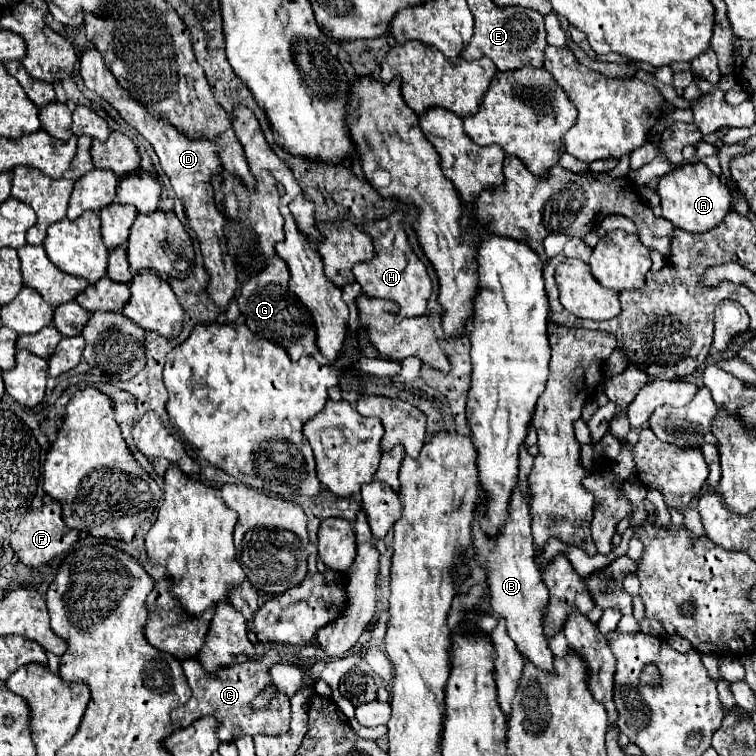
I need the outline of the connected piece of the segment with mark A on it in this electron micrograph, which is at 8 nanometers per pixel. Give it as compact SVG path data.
M702 162L686 164L674 170L672 174L662 176L658 180L658 194L662 198L662 216L676 228L686 230L690 234L704 234L716 228L730 212L730 200L732 200L726 184Z

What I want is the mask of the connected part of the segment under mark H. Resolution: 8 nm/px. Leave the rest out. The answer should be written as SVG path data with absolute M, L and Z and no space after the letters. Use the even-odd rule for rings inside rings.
M394 212L382 222L370 222L362 226L362 230L374 242L374 258L370 262L360 262L352 270L362 292L370 298L384 298L396 302L400 316L424 316L428 298L432 294L432 280L426 272L426 266L418 260L418 256L408 244L406 232L402 228L402 214Z

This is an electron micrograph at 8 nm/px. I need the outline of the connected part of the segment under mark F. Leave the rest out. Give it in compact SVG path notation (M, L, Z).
M58 502L44 504L42 508L30 512L30 514L18 524L18 528L12 532L12 536L10 536L10 546L12 546L16 558L18 558L22 564L32 566L32 568L44 566L44 564L48 564L50 560L54 560L56 556L68 552L68 550L74 546L74 542L78 540L78 532L66 528L66 524L62 522L60 512L62 512L62 508L58 506Z

